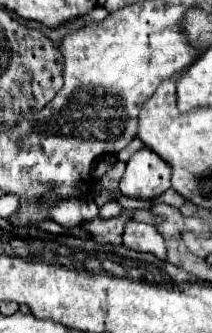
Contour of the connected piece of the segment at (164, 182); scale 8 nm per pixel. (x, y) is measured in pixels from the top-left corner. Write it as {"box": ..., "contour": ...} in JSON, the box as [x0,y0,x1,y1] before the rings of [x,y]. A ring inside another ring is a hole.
{"box":[120,148,170,200],"contour":[[[140,148],[126,164],[120,192],[128,198],[150,200],[170,188],[170,166],[152,150]]]}

